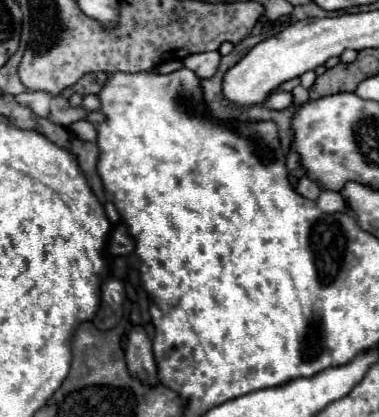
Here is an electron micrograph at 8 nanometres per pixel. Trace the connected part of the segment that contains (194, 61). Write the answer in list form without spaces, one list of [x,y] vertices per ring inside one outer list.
[[[202,52],[184,58],[184,66],[196,72],[200,78],[212,78],[220,64],[220,52]]]

